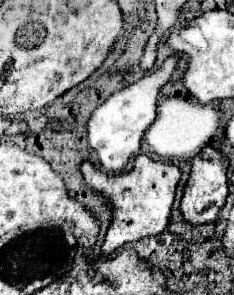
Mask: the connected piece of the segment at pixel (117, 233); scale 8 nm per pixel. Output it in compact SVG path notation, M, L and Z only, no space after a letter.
M138 155L134 161L132 171L126 173L102 173L98 171L90 161L82 163L82 173L86 183L104 195L108 195L112 207L114 207L114 219L108 229L108 235L102 245L102 253L114 253L124 243L138 241L142 237L154 237L162 233L170 223L170 211L176 195L176 183L180 181L180 169L176 165L166 165L160 161L152 161L146 155Z

